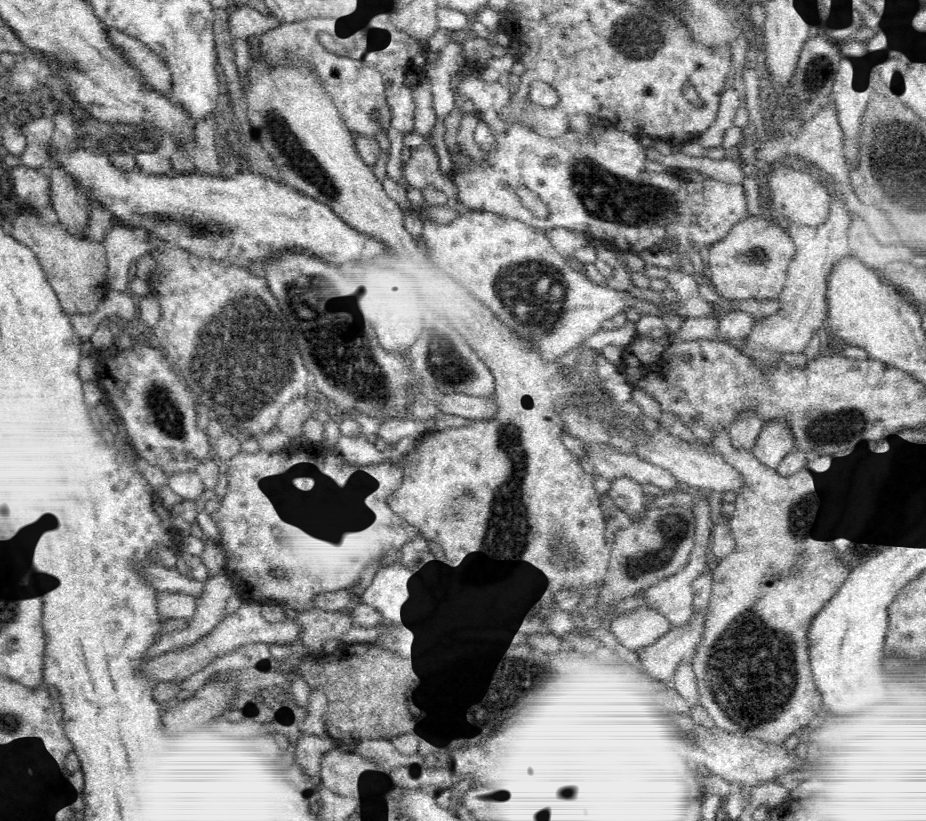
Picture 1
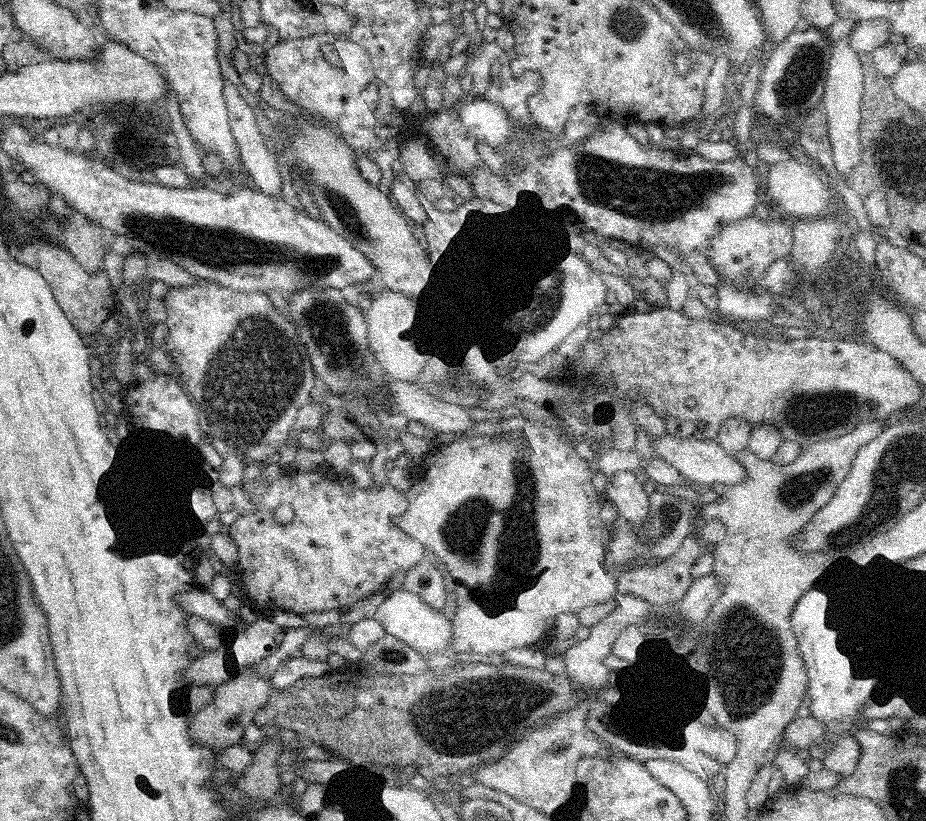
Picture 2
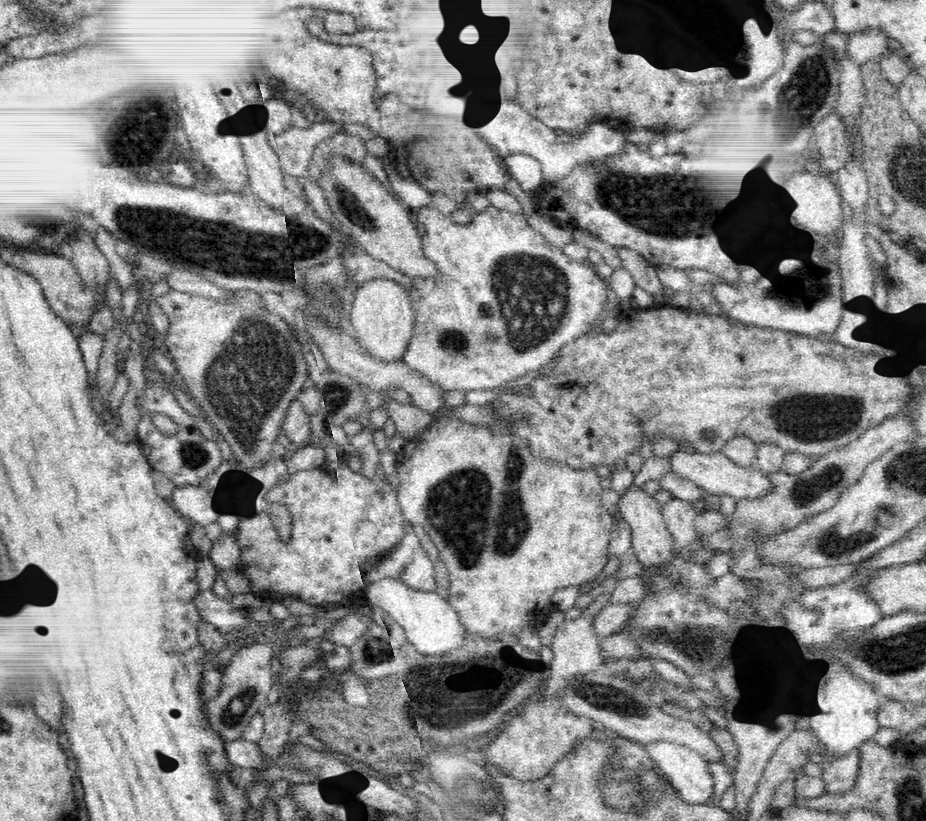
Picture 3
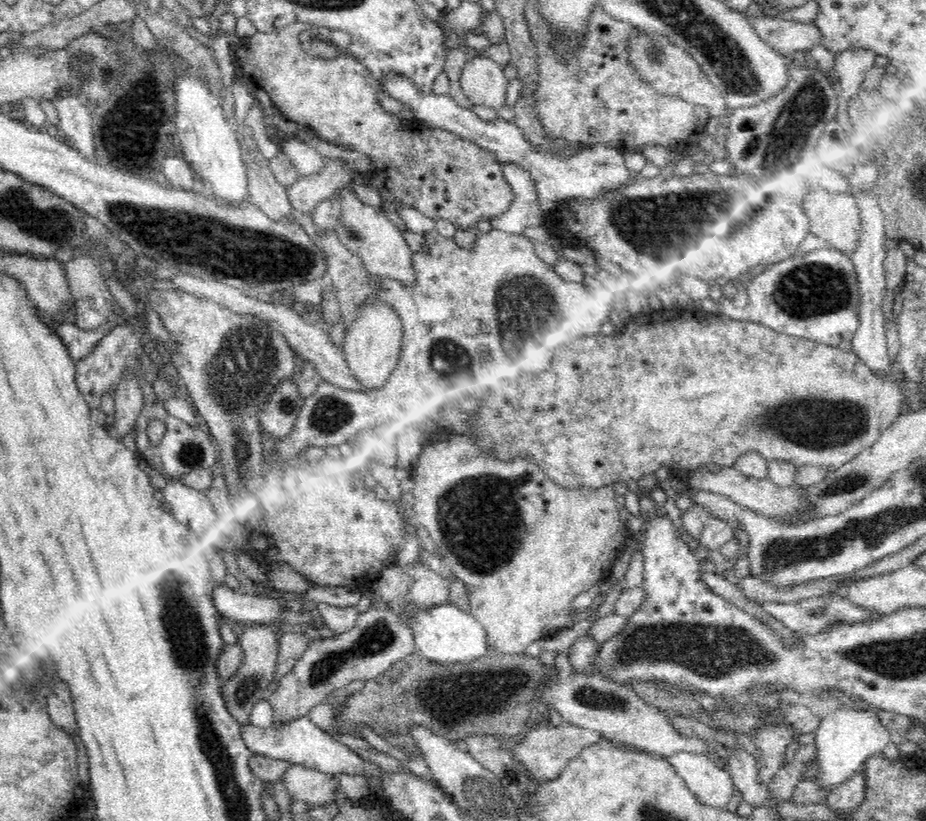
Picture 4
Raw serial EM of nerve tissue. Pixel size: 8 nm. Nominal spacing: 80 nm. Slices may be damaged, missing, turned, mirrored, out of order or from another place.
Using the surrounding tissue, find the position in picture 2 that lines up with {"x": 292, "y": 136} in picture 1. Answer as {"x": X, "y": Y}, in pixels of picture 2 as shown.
{"x": 300, "y": 152}

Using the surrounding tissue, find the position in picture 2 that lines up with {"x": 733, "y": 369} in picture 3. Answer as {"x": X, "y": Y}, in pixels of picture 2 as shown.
{"x": 728, "y": 364}

